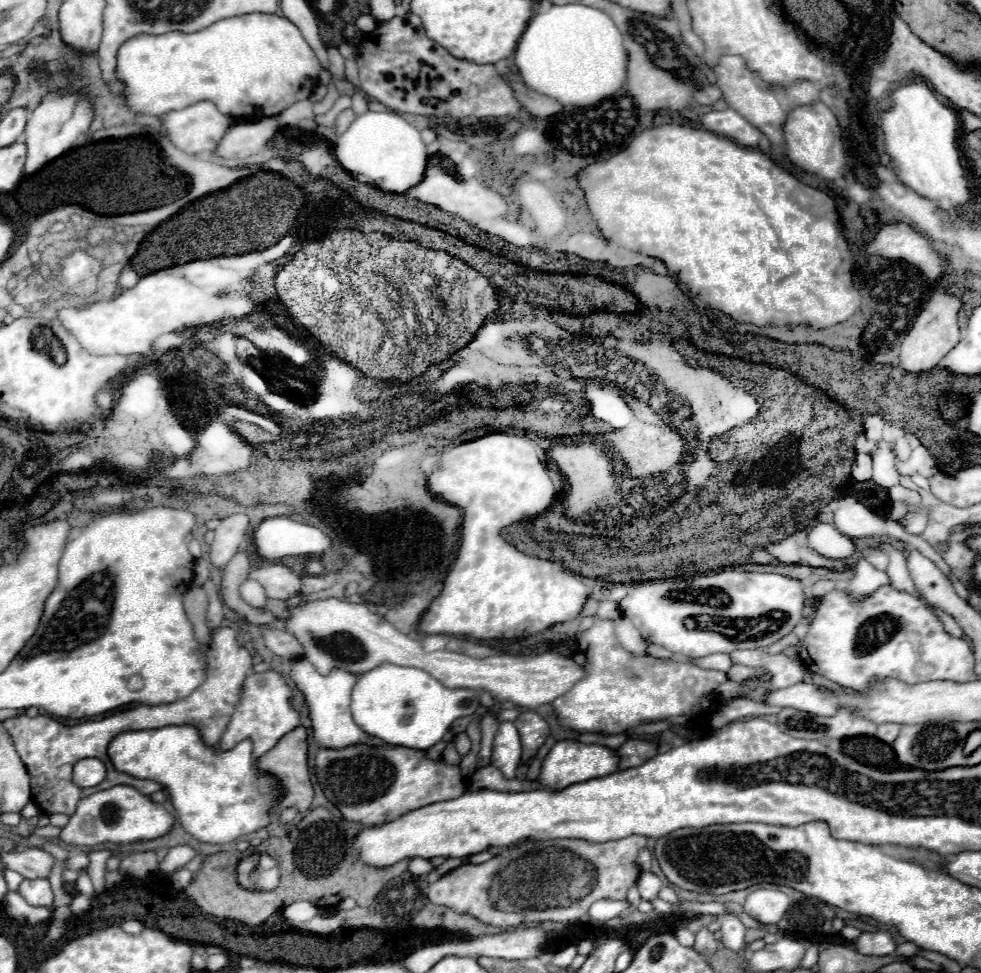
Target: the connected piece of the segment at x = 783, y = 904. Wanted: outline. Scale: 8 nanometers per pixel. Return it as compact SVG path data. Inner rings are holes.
M763 883L753 890L746 903L744 911L760 923L778 923L784 913L794 904L802 900L803 894L795 889L774 883Z

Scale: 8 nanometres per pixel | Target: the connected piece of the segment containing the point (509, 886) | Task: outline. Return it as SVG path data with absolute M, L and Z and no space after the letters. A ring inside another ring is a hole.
M630 835L608 843L550 839L542 845L540 841L530 839L494 855L482 865L464 863L442 875L430 885L428 899L434 905L472 915L482 923L496 927L516 927L542 921L578 921L588 913L594 901L626 897L628 889L638 883L640 867L636 865L636 859L646 843L648 839L644 835Z

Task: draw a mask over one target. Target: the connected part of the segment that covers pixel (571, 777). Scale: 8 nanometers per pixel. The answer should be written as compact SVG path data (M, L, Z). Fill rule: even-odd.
M564 739L564 741L558 741L550 749L550 753L544 757L542 769L540 769L540 775L538 775L536 781L542 789L556 791L556 789L566 789L574 783L582 783L582 781L612 775L616 769L618 769L618 757L608 747L586 745L586 743L576 743L576 741Z

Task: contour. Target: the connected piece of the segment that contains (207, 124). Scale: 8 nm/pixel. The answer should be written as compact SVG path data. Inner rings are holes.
M200 101L164 115L164 129L172 143L186 153L214 151L228 131L230 117L224 117L210 101Z

